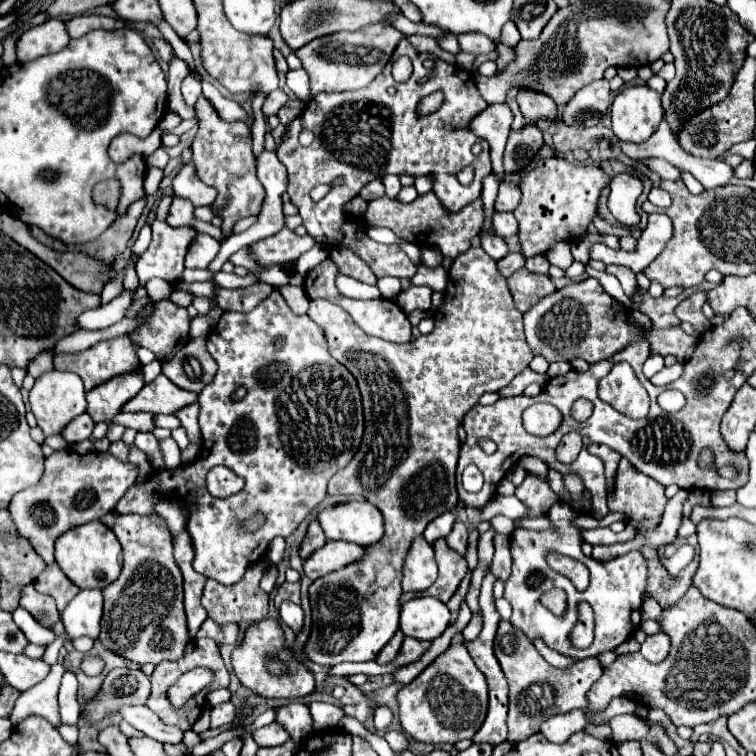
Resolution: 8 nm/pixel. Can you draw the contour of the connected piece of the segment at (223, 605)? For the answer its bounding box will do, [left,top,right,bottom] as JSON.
[203,561,269,625]

